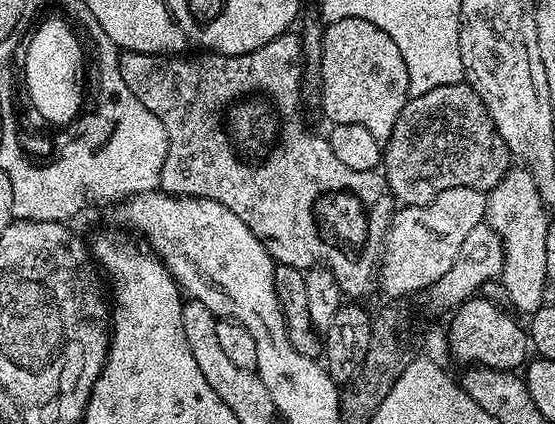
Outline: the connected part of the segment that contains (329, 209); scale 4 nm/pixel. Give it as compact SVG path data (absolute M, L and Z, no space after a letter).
M285 33L262 45L262 49L254 49L251 53L241 55L218 55L215 53L188 53L147 55L137 51L124 51L120 56L120 68L122 69L122 81L130 85L130 93L146 105L168 134L168 152L166 153L166 165L162 165L162 177L160 178L159 190L167 195L181 196L189 195L195 199L209 199L218 201L218 205L226 205L230 213L238 213L242 221L262 241L273 260L276 263L294 265L301 269L323 266L338 281L341 292L353 300L360 301L363 295L368 295L378 287L378 264L384 253L384 240L388 237L388 227L392 223L394 214L394 200L388 182L384 180L379 170L359 171L358 169L346 169L338 157L334 157L334 149L330 149L327 138L323 134L315 135L310 128L304 124L304 115L300 112L300 86L306 83L306 72L304 69L304 50L300 44L299 34Z

